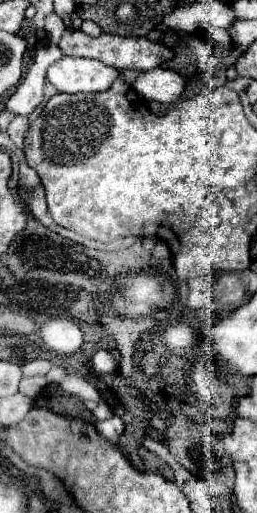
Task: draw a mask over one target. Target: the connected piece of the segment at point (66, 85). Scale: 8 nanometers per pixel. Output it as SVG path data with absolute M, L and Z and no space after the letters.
M63 57L47 69L47 81L57 93L101 93L111 87L117 75L117 69L97 59L77 57Z

